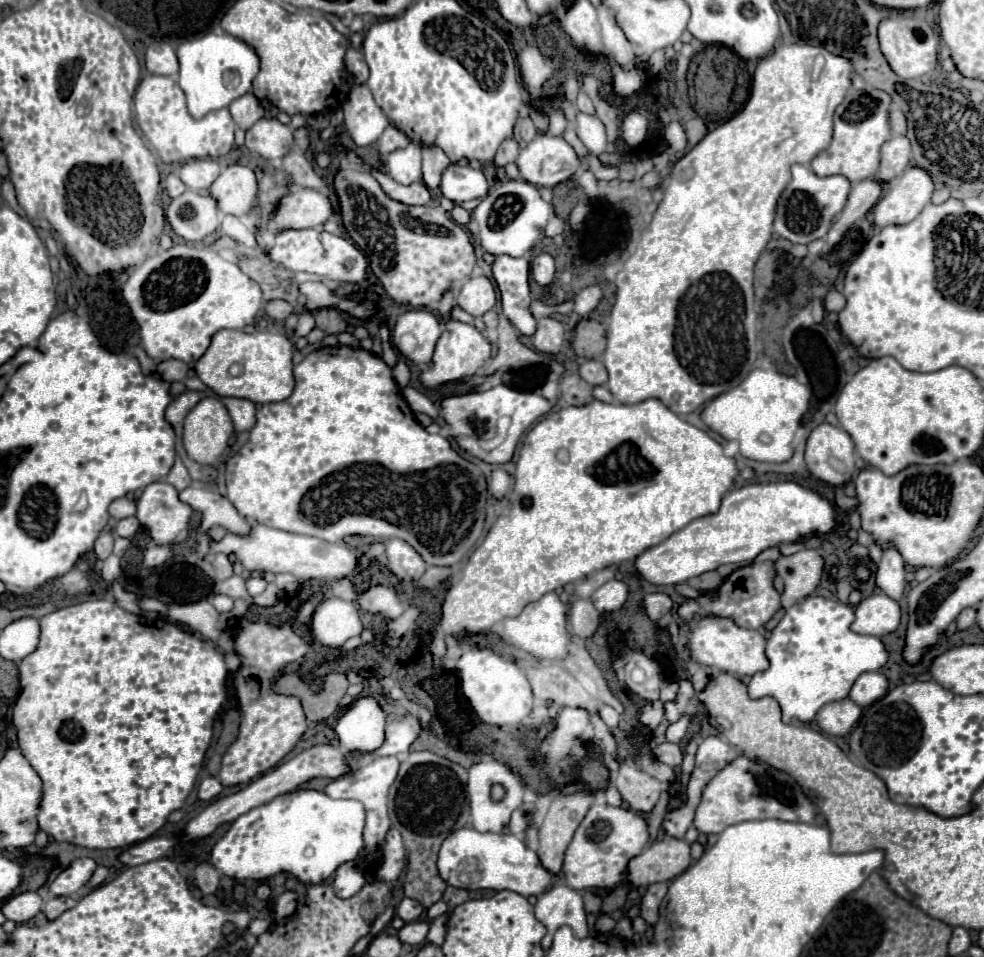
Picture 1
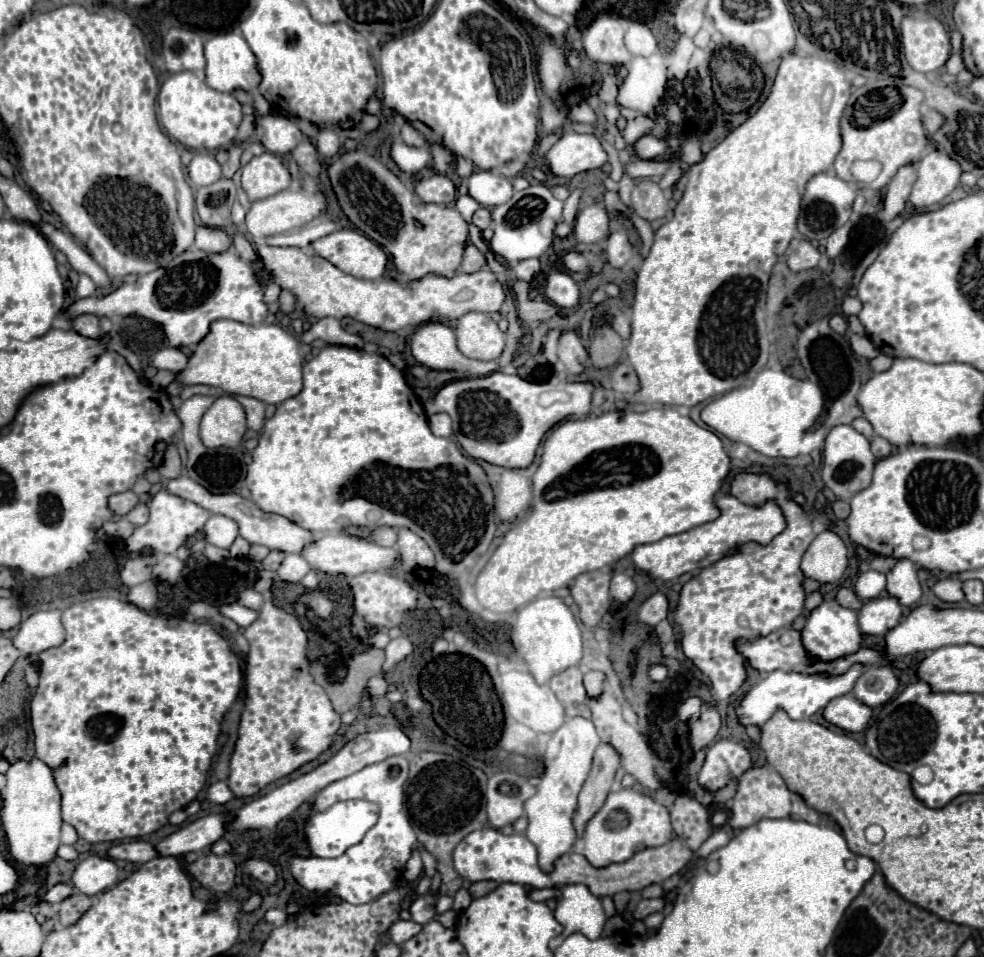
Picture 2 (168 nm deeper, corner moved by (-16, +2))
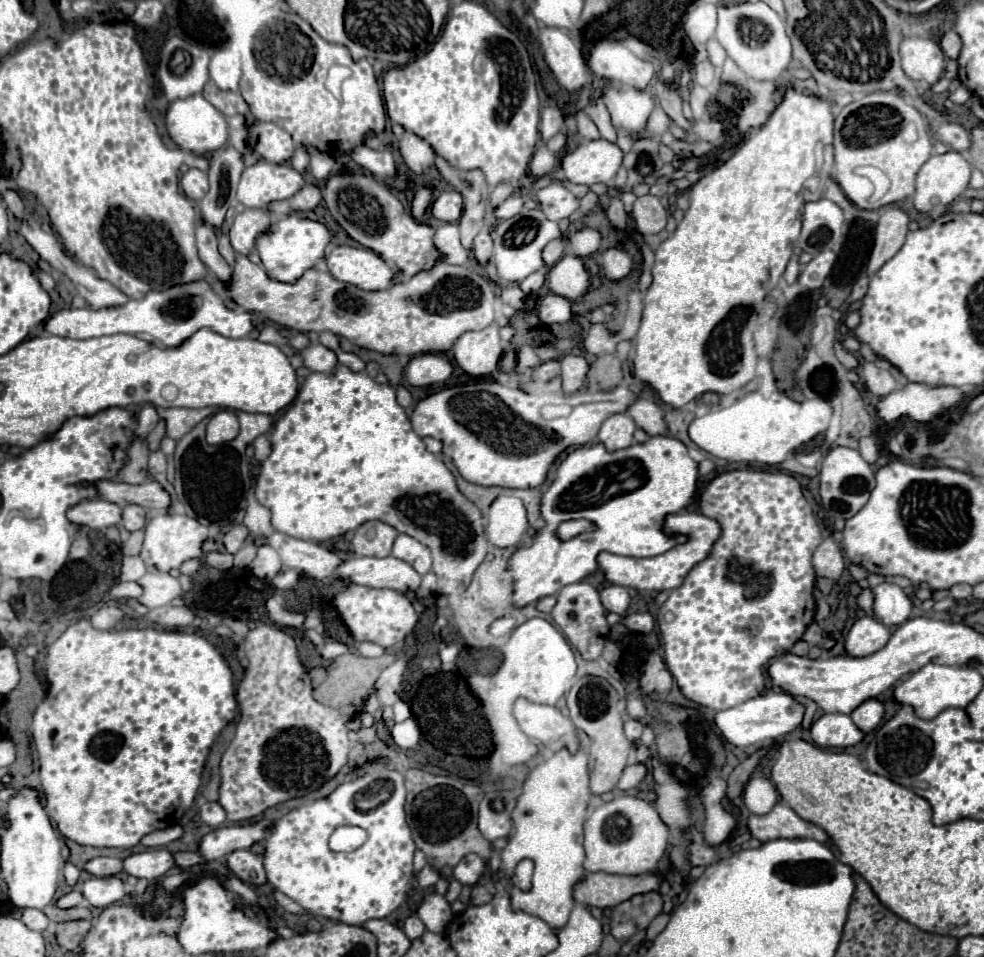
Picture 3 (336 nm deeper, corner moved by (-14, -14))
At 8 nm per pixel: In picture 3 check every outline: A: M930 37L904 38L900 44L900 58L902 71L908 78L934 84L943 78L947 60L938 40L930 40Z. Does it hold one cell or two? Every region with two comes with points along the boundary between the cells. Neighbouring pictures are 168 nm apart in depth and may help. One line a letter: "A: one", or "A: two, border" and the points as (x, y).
A: one

